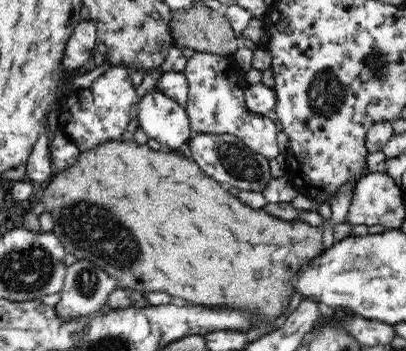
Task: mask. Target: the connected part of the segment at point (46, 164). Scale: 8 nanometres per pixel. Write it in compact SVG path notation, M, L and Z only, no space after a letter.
M42 131L37 138L37 143L33 147L29 160L24 165L26 171L25 180L37 181L37 183L51 181L55 169L52 166L49 145L51 145L51 138L45 134L45 131Z

